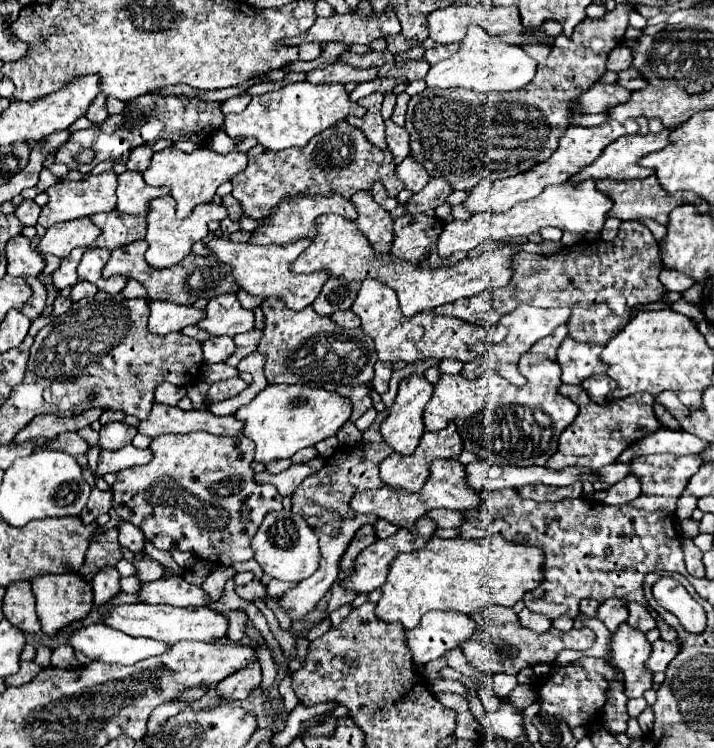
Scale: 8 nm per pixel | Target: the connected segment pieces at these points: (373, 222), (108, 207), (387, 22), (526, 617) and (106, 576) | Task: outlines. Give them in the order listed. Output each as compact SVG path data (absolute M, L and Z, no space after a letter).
M359 191L351 197L353 207L357 209L357 229L367 237L369 245L377 253L389 253L389 247L393 243L393 219L391 215L377 207L371 199L371 191Z
M105 171L99 175L89 175L83 181L59 181L53 187L49 187L45 193L49 195L49 203L41 207L39 215L39 225L41 227L51 227L61 221L71 221L79 217L89 217L99 211L113 211L115 209L115 185L117 185L117 175L113 171Z
M389 9L385 15L359 17L357 13L347 15L331 15L329 19L317 19L309 31L299 37L286 38L278 42L283 46L301 45L301 43L321 43L327 45L331 41L353 45L369 45L379 37L397 35L401 31L399 19Z
M523 609L519 613L519 623L521 627L527 627L531 631L537 631L537 633L545 633L549 627L551 627L551 621L545 617L545 615L539 615L539 613L533 613L529 609Z
M103 567L91 581L93 585L93 601L95 605L107 603L111 597L119 593L119 573L115 567Z

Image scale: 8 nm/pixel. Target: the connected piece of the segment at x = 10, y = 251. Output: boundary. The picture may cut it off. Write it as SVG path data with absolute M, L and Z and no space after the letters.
M17 235L5 245L7 255L7 273L13 277L39 275L43 271L43 257L35 249L31 249L31 241L23 235Z

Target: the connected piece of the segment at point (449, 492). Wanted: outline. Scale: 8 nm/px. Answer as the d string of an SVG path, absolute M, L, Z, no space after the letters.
M441 459L441 461L433 461L429 465L429 477L423 485L423 489L419 493L405 493L405 491L393 491L391 487L381 487L375 491L363 491L363 493L355 493L351 499L351 509L355 513L363 513L363 515L375 515L377 519L385 519L397 527L403 529L413 529L415 521L419 517L423 517L427 511L431 509L473 509L479 505L479 493L475 493L473 489L465 487L465 465L461 465L455 459Z

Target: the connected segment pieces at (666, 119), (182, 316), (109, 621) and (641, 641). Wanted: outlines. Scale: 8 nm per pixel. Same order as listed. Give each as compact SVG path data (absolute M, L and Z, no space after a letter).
M645 87L631 93L631 99L627 103L617 105L609 119L615 121L627 121L645 117L647 121L659 119L667 129L681 127L683 123L693 117L693 111L697 111L697 103L689 99L689 93L679 87Z
M149 301L149 321L147 329L155 335L167 335L181 331L187 325L195 325L203 319L203 311L185 305L173 305L165 301Z
M117 605L113 607L105 619L105 625L119 629L131 637L149 637L155 641L163 641L167 645L175 645L179 641L205 641L211 643L217 637L225 637L227 619L217 615L217 611L207 607L173 607L173 605Z
M621 623L619 629L611 635L609 657L613 665L625 675L627 697L641 697L647 689L653 687L653 675L645 671L645 659L649 659L649 643L645 635L633 629L627 623Z

